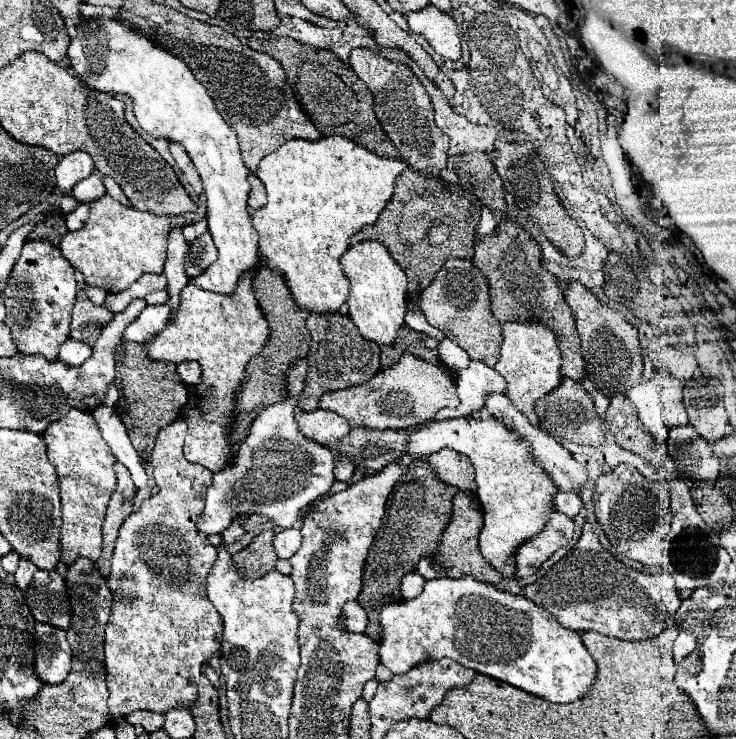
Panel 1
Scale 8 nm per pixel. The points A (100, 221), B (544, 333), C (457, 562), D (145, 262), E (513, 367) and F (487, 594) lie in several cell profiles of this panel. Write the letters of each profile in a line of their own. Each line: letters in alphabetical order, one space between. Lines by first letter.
A D
B E
C
F

